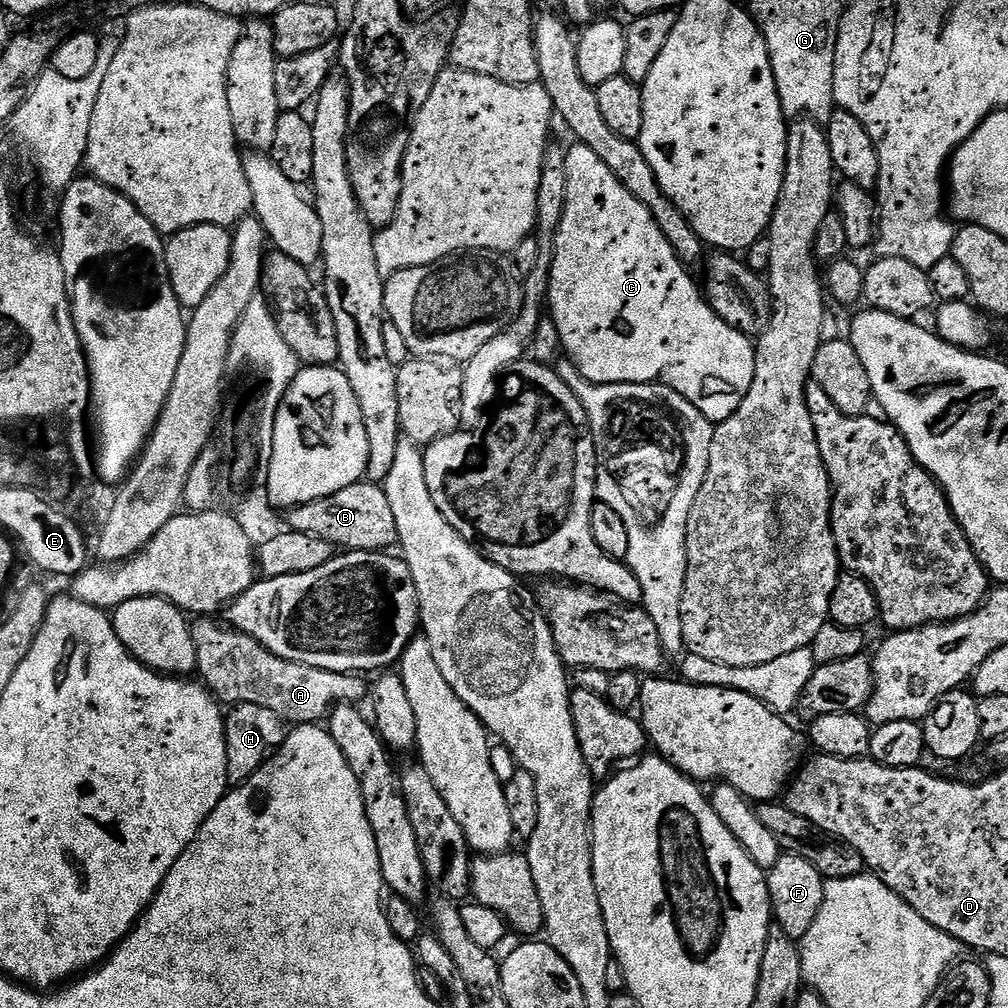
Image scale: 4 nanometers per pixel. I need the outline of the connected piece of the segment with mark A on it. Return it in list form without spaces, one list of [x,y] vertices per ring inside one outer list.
[[[200,618],[191,625],[196,672],[221,705],[266,706],[289,725],[299,726],[320,724],[337,704],[356,704],[369,695],[370,684],[363,675],[331,672],[278,658],[252,636],[221,624],[216,618]]]

